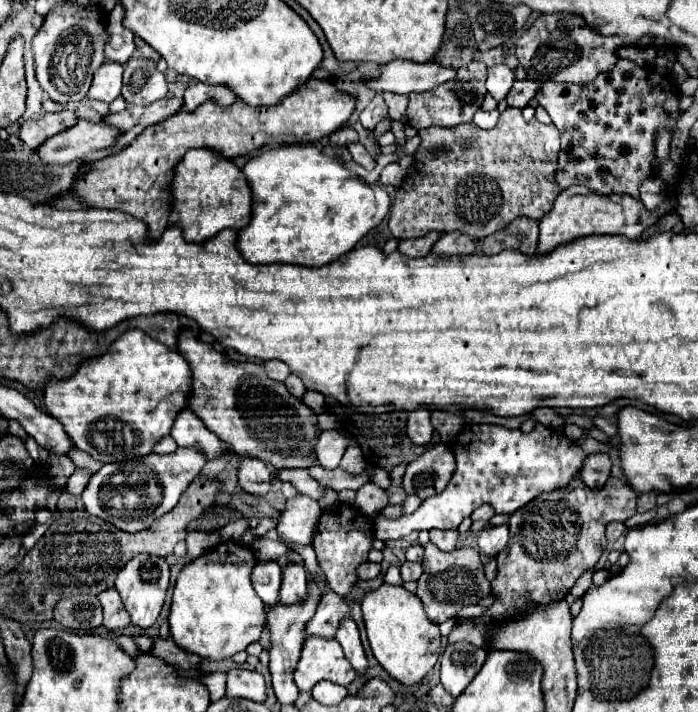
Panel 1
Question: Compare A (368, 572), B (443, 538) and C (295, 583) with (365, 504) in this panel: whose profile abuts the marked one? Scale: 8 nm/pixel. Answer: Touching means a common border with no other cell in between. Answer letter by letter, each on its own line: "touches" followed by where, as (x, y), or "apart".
A: apart
B: apart
C: apart

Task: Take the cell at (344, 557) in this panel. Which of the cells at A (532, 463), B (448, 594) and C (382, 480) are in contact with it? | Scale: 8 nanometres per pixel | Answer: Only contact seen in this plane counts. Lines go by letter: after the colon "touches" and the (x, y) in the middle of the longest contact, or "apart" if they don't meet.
A: touches (374, 531)
B: apart
C: apart

